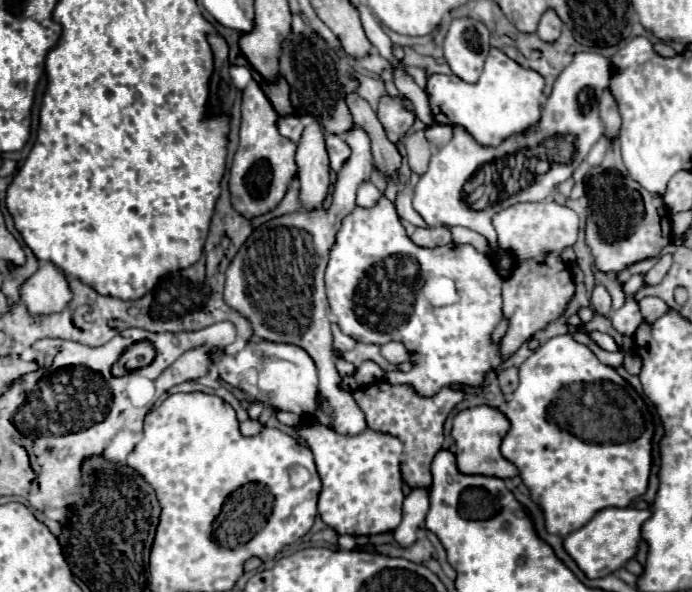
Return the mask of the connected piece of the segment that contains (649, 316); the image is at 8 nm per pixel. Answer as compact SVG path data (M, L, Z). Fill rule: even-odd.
M641 298L639 302L639 308L641 308L641 314L647 322L655 322L657 318L661 318L661 314L667 312L667 304L661 300L661 298Z

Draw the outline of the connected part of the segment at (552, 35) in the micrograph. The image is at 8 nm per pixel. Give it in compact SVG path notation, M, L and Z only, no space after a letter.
M547 10L543 16L541 16L541 22L539 22L539 28L537 28L537 36L545 42L555 42L561 34L561 26L563 22L559 20L559 16L553 12L553 10Z

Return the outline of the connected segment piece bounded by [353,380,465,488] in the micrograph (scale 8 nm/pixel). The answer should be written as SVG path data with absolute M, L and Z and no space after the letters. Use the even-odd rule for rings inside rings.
M379 380L367 388L359 388L353 392L355 402L365 412L367 424L371 430L391 434L403 442L403 462L401 476L403 482L411 488L431 488L431 460L443 446L443 422L453 410L457 402L465 398L461 390L443 388L439 394L431 398L423 398L415 394L409 386L393 386L387 380Z

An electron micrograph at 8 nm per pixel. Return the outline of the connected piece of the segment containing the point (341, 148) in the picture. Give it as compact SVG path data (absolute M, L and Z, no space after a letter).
M335 134L327 136L327 152L329 152L329 158L331 158L331 168L335 172L339 172L341 166L345 164L345 160L351 156L349 144L341 136L335 136Z

